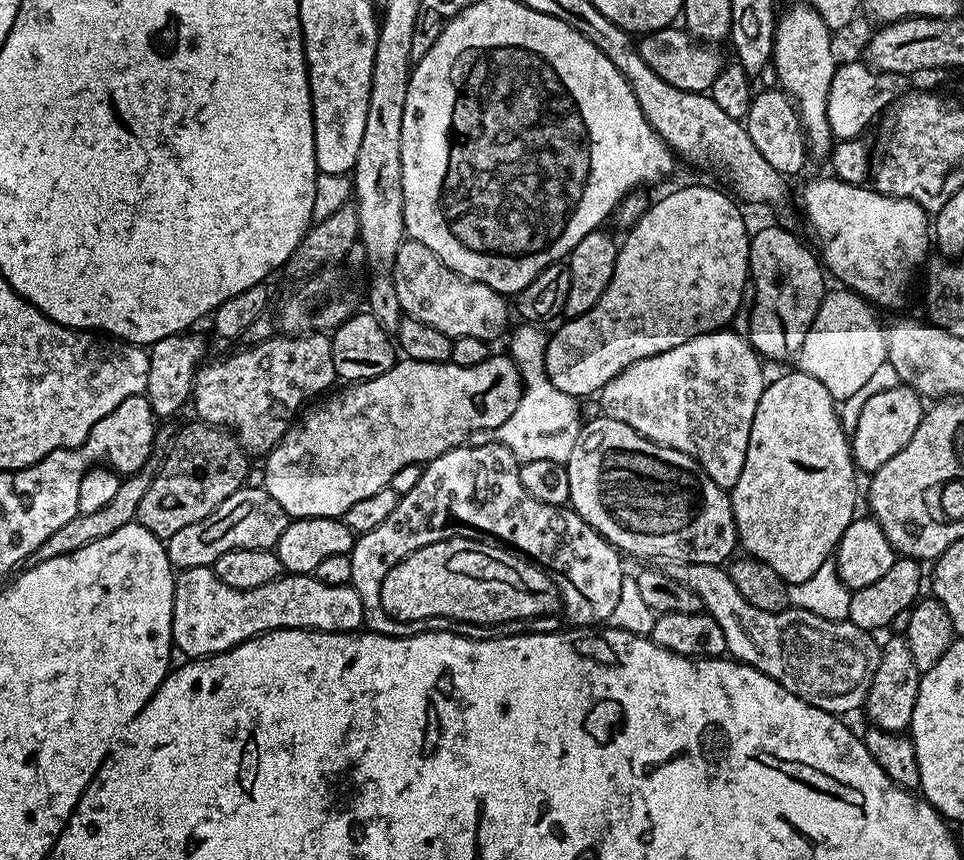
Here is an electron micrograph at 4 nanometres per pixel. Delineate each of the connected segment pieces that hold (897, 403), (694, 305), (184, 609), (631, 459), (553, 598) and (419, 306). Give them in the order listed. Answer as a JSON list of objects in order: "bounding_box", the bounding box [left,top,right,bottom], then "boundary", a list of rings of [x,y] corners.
[{"bounding_box":[850,383,926,474],"boundary":[[[897,383],[895,387],[884,388],[873,396],[865,395],[864,405],[856,416],[856,425],[850,428],[852,460],[861,473],[871,474],[890,462],[890,458],[914,438],[914,430],[918,430],[918,422],[924,417],[926,408],[920,405],[923,404],[922,397],[906,384]]]},{"bounding_box":[546,184,750,398],"boundary":[[[692,184],[689,188],[680,188],[677,192],[662,197],[657,204],[656,201],[649,203],[648,209],[642,214],[639,222],[633,228],[627,229],[625,236],[628,237],[625,238],[624,244],[622,240],[619,245],[614,274],[610,278],[610,286],[606,286],[606,290],[602,294],[602,298],[598,298],[598,302],[589,312],[565,319],[563,321],[565,324],[556,333],[551,333],[546,350],[546,366],[548,367],[548,377],[552,379],[554,386],[558,386],[558,390],[577,398],[595,397],[600,389],[605,388],[618,374],[622,374],[622,370],[626,370],[626,366],[644,358],[650,358],[654,354],[662,354],[674,346],[686,342],[691,336],[700,336],[703,332],[715,332],[731,325],[728,323],[731,322],[732,315],[735,314],[736,307],[739,306],[740,299],[744,296],[744,284],[746,288],[746,281],[750,276],[748,271],[750,227],[748,228],[743,214],[740,213],[739,206],[741,207],[741,205],[731,195],[729,196],[724,192],[719,192],[716,188],[707,188],[704,184]]]},{"bounding_box":[172,567,364,658],"boundary":[[[211,567],[185,568],[176,576],[172,642],[186,650],[191,658],[217,656],[263,632],[273,632],[279,628],[309,628],[312,632],[354,632],[363,624],[364,607],[355,588],[351,584],[328,586],[314,574],[285,574],[274,582],[266,582],[266,586],[254,586],[254,590],[234,590],[234,586],[226,586],[226,582],[219,580]]]},{"bounding_box":[566,414,738,565],"boundary":[[[603,414],[589,419],[583,425],[581,438],[574,446],[566,467],[570,474],[570,498],[568,504],[572,511],[577,512],[599,536],[606,537],[621,553],[627,554],[629,552],[632,556],[661,556],[664,562],[723,565],[733,555],[731,552],[737,551],[738,537],[731,495],[725,489],[719,488],[702,470],[699,462],[694,458],[690,458],[690,454],[682,454],[682,450],[670,450],[670,446],[662,446],[658,442],[650,442],[650,438],[638,434],[626,422],[618,422],[614,418]]]},{"bounding_box":[382,539,562,628],"boundary":[[[472,539],[443,540],[416,550],[382,578],[382,610],[392,620],[450,617],[490,628],[522,618],[555,615],[562,597],[547,571],[499,545]]]},{"bounding_box":[394,238,509,342],"boundary":[[[408,238],[400,245],[394,279],[401,313],[434,326],[434,330],[442,334],[453,338],[469,336],[495,342],[504,331],[509,331],[509,301],[490,286],[452,272],[430,249],[422,246],[422,242]]]}]

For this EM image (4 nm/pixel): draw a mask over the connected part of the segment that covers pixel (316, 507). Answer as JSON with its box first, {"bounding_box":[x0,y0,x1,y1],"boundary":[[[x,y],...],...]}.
{"bounding_box":[262,354,524,518],"boundary":[[[489,354],[486,362],[478,362],[478,366],[458,366],[451,362],[435,364],[404,358],[386,370],[386,374],[378,374],[378,378],[349,383],[345,392],[333,391],[324,398],[329,400],[321,399],[321,404],[305,420],[297,419],[267,453],[262,487],[274,502],[278,502],[278,506],[282,506],[282,510],[286,510],[289,518],[343,517],[354,502],[362,502],[362,498],[370,498],[370,494],[378,494],[378,490],[389,487],[394,474],[398,474],[402,466],[423,466],[438,458],[438,454],[471,441],[475,432],[488,432],[502,426],[502,422],[518,410],[524,383],[511,355],[503,355]]]}

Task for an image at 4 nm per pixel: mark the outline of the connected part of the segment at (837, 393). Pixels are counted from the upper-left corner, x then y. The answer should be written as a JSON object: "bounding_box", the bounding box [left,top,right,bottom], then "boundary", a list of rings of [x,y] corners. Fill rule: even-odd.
{"bounding_box":[798,290,888,402],"boundary":[[[851,290],[839,291],[829,291],[821,302],[806,342],[800,347],[798,368],[810,374],[810,378],[818,378],[830,390],[833,400],[843,402],[865,391],[863,388],[875,378],[876,371],[888,364],[888,351],[885,329],[882,324],[880,328],[869,301]]]}

